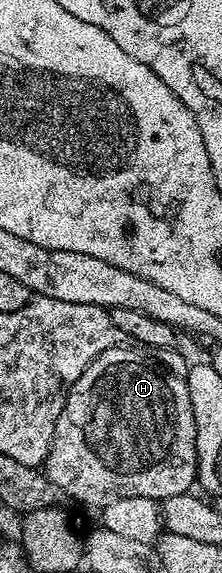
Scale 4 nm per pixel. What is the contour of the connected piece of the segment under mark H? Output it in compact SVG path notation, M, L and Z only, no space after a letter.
M116 347L112 351L104 351L84 370L82 377L78 377L78 381L74 381L74 385L68 390L68 396L62 413L58 417L58 425L52 438L52 448L48 450L48 458L44 460L43 470L50 477L50 481L54 481L54 485L58 485L58 489L63 491L69 500L77 499L78 502L85 503L88 507L96 507L95 509L102 509L106 505L110 505L110 501L118 501L122 497L146 497L163 501L170 497L189 494L193 490L197 478L196 426L187 382L181 376L171 375L156 362L151 354L145 353L143 350L127 351Z

